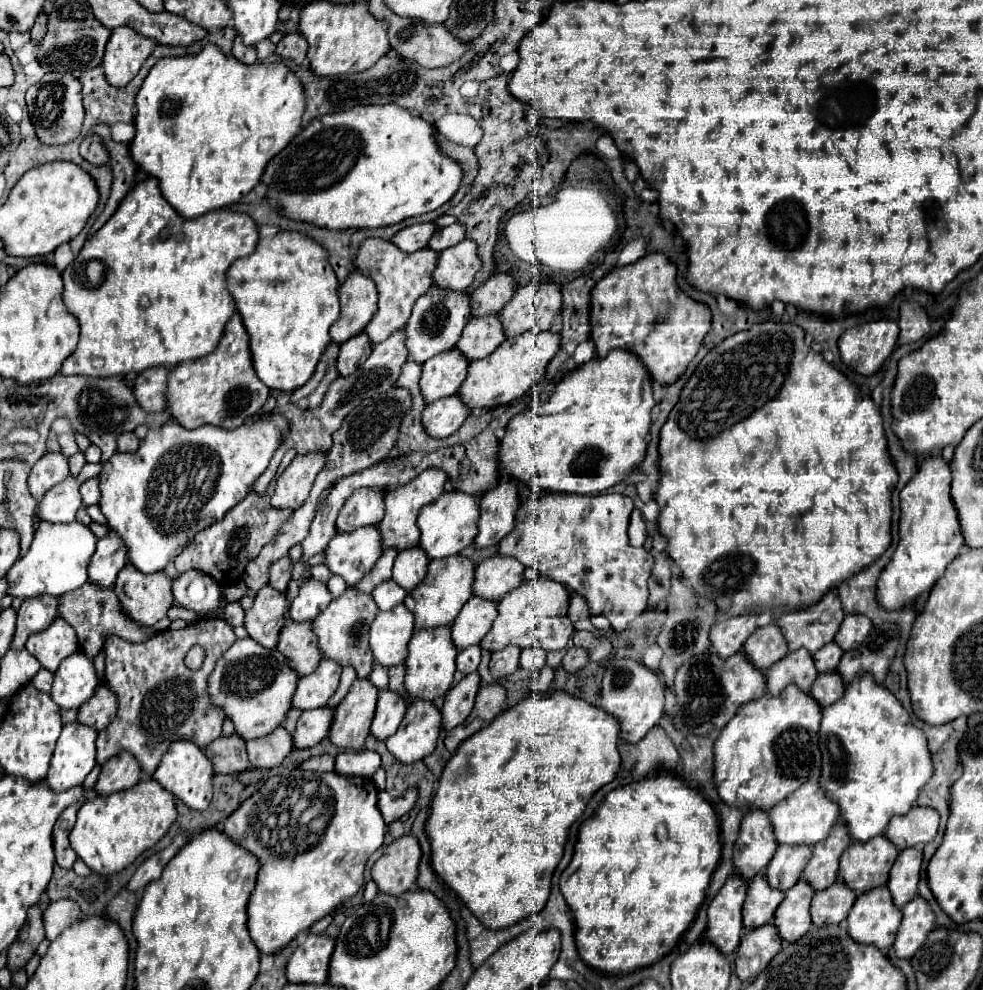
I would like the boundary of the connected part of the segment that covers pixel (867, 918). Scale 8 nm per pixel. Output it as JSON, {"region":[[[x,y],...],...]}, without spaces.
{"region":[[[883,885],[857,897],[847,917],[847,927],[855,941],[865,945],[873,943],[881,951],[887,951],[895,941],[901,917],[903,913],[893,903],[891,891]]]}

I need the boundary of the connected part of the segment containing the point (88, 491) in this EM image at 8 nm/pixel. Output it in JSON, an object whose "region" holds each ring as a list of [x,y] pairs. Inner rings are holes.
{"region":[[[91,477],[81,485],[81,495],[83,495],[83,505],[97,505],[101,501],[101,491],[99,491],[99,477]]]}

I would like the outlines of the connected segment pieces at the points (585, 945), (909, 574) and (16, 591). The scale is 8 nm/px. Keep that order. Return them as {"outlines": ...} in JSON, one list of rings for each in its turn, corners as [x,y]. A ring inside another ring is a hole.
{"outlines":[[[[659,771],[651,779],[647,777],[647,779],[641,779],[641,781],[635,781],[635,783],[629,783],[625,787],[617,787],[617,789],[609,791],[605,795],[603,803],[597,807],[597,811],[593,815],[593,823],[583,823],[581,825],[573,859],[567,865],[567,869],[563,871],[561,881],[559,881],[561,893],[563,893],[567,905],[571,907],[571,911],[575,915],[575,925],[577,925],[575,941],[577,941],[579,957],[585,961],[585,965],[589,965],[595,971],[603,971],[603,973],[619,973],[619,971],[629,973],[629,971],[635,971],[639,967],[661,961],[677,945],[683,931],[693,923],[693,919],[697,915],[697,909],[701,907],[701,903],[705,899],[705,891],[709,887],[711,875],[713,875],[719,859],[721,859],[721,841],[719,841],[719,821],[717,821],[715,809],[705,799],[705,795],[701,795],[697,789],[689,787],[675,773]]],[[[941,455],[927,457],[901,491],[899,545],[877,581],[879,603],[885,609],[911,605],[919,595],[927,593],[965,545],[959,513],[951,497],[951,479],[951,467]]],[[[41,521],[35,539],[31,543],[31,549],[25,557],[15,561],[15,565],[9,569],[9,591],[13,597],[39,597],[39,595],[51,595],[61,597],[65,593],[71,593],[87,583],[87,567],[95,553],[97,537],[87,525],[81,525],[79,521],[71,523],[49,523]]]]}

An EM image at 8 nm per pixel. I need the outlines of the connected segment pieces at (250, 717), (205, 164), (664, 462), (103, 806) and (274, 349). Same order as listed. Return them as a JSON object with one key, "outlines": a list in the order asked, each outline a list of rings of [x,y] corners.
{"outlines":[[[[247,637],[237,639],[235,645],[221,657],[221,661],[217,661],[209,677],[209,689],[215,705],[219,705],[225,715],[233,719],[235,731],[243,739],[255,739],[271,733],[287,717],[297,681],[299,675],[287,663],[283,653],[277,649],[265,649]]],[[[209,43],[199,53],[157,59],[157,63],[151,67],[149,75],[145,77],[145,81],[143,81],[139,93],[137,93],[137,115],[135,115],[137,135],[131,141],[129,149],[131,149],[133,161],[137,165],[141,165],[149,175],[153,175],[153,177],[159,179],[161,193],[171,203],[171,207],[181,217],[193,219],[193,217],[199,217],[199,215],[209,213],[213,209],[221,209],[221,207],[227,207],[231,203],[237,203],[243,195],[247,195],[261,181],[261,177],[265,173],[265,167],[269,165],[271,157],[275,157],[277,153],[281,153],[289,145],[289,141],[299,135],[303,113],[305,113],[305,89],[303,89],[303,83],[285,65],[275,65],[275,63],[255,63],[255,65],[245,65],[243,63],[241,65],[241,61],[235,61],[235,57],[225,55],[219,47],[215,47],[213,43]]],[[[759,323],[759,325],[753,325],[751,329],[747,331],[741,331],[741,333],[735,333],[731,337],[727,337],[723,343],[719,343],[715,349],[711,349],[703,361],[697,365],[695,373],[691,375],[691,379],[687,381],[687,385],[683,387],[681,391],[681,399],[679,403],[673,407],[673,411],[669,413],[667,417],[667,423],[663,425],[661,429],[661,441],[659,441],[659,455],[661,455],[661,461],[659,461],[659,469],[663,473],[661,477],[661,483],[657,487],[657,495],[655,495],[655,501],[661,509],[661,515],[659,515],[659,529],[661,533],[669,539],[669,547],[667,547],[667,553],[671,555],[671,559],[679,565],[681,569],[681,577],[689,581],[689,585],[695,589],[695,593],[699,597],[707,597],[707,599],[713,599],[719,607],[719,611],[727,613],[729,617],[737,615],[737,613],[753,613],[753,611],[759,611],[759,609],[777,609],[777,607],[785,607],[785,609],[799,609],[799,605],[811,605],[811,601],[819,601],[819,597],[823,597],[823,593],[827,593],[827,589],[833,589],[837,587],[839,583],[843,583],[847,577],[853,577],[855,573],[859,573],[861,569],[869,567],[875,559],[879,559],[887,547],[891,545],[891,491],[895,489],[897,485],[897,471],[895,471],[895,465],[893,465],[893,459],[887,451],[887,437],[885,437],[885,431],[883,431],[883,417],[881,417],[881,409],[879,405],[875,405],[875,401],[871,397],[863,397],[863,393],[859,391],[859,387],[849,381],[839,369],[835,369],[831,363],[827,363],[823,359],[821,353],[813,351],[807,343],[805,343],[805,331],[799,327],[799,325],[791,325],[791,323]]],[[[139,781],[133,789],[95,795],[77,811],[75,827],[69,835],[71,847],[95,873],[113,875],[131,865],[145,849],[153,847],[175,821],[175,795],[161,789],[159,781]]],[[[279,231],[273,237],[261,239],[251,255],[241,257],[231,265],[227,271],[227,285],[237,303],[237,311],[243,315],[243,323],[251,339],[253,367],[259,379],[267,387],[281,391],[295,391],[303,387],[315,373],[317,363],[331,343],[329,329],[339,317],[339,283],[329,265],[327,249],[299,231]]]]}

